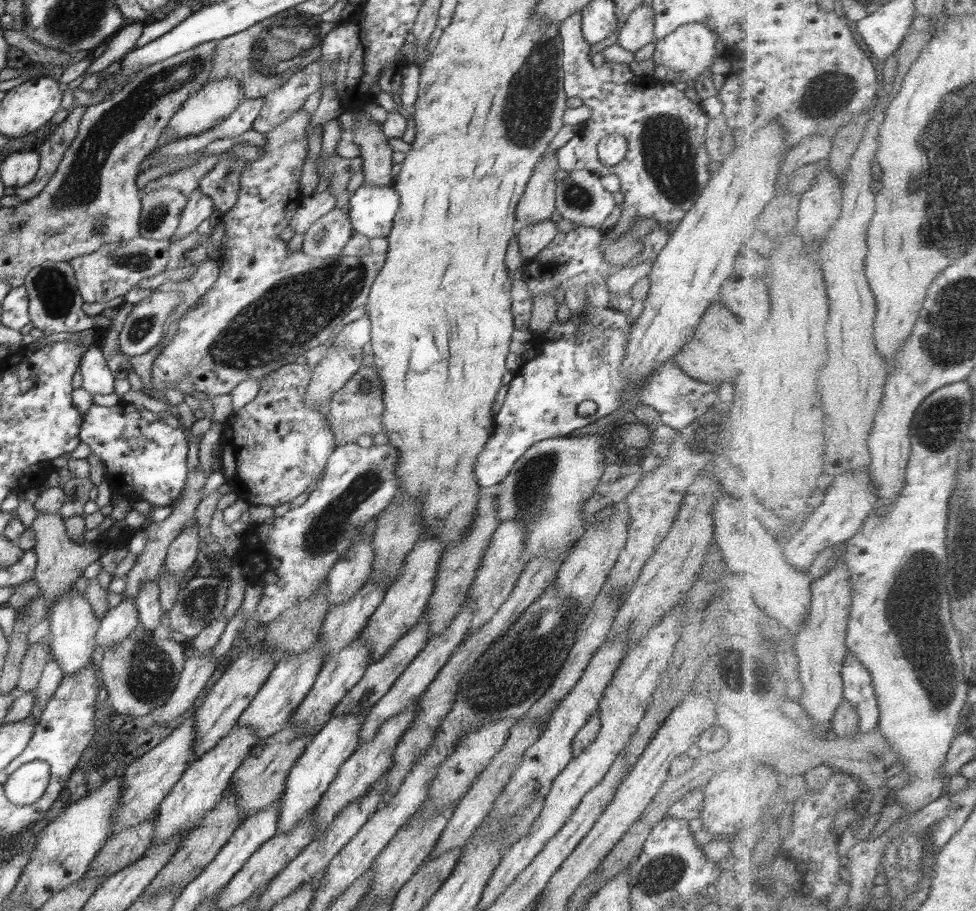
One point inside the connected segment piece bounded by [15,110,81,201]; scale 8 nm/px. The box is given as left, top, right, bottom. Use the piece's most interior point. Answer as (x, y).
(50, 152)

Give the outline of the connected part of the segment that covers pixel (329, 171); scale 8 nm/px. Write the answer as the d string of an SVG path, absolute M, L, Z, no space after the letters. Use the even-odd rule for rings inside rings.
M320 152L317 156L317 175L320 180L326 180L328 182L327 190L331 192L332 197L336 197L336 209L346 211L346 215L349 215L349 197L348 197L348 181L353 174L358 173L362 166L362 157L344 158L338 153L334 152L327 157L324 152Z

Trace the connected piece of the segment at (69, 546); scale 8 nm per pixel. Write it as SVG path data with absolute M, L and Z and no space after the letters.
M39 512L30 527L35 534L35 550L37 565L33 579L37 582L37 587L45 606L48 608L47 618L51 617L50 608L57 601L57 598L75 584L76 580L83 575L87 566L96 562L101 557L102 545L100 540L86 543L74 542L67 533L64 518L56 512Z

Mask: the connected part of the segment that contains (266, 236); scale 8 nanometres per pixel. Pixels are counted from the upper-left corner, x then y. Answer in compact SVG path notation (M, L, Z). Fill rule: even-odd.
M305 109L297 110L294 114L288 116L284 122L275 126L269 133L263 134L266 137L266 144L260 147L262 156L256 160L245 161L239 178L240 190L238 193L238 202L232 206L232 209L228 210L228 214L220 216L220 220L224 221L226 225L225 235L228 241L226 242L225 250L223 250L218 259L220 264L218 279L215 284L212 285L212 288L199 298L198 302L196 302L196 306L188 309L179 320L176 336L168 342L164 350L162 350L162 352L160 351L159 355L154 359L152 365L153 380L178 384L183 378L189 378L190 382L195 386L195 390L199 390L200 392L214 394L214 396L216 396L216 394L230 394L232 389L238 386L239 382L250 378L266 376L283 366L295 363L298 356L306 354L310 349L331 341L336 331L345 326L344 318L346 318L347 313L350 312L350 310L354 310L354 308L358 308L358 306L363 306L364 302L366 302L370 287L386 261L388 247L386 237L370 239L359 233L353 234L348 244L346 244L346 247L344 247L339 254L336 256L329 256L328 258L316 258L315 256L304 254L301 250L292 251L292 253L288 252L288 243L280 239L282 230L289 226L293 215L296 214L296 210L298 210L300 200L304 198L304 195L299 190L299 178L302 176L302 168L305 163L305 158L307 157L307 152L309 151L306 129L311 122L311 116L312 113L309 113Z

